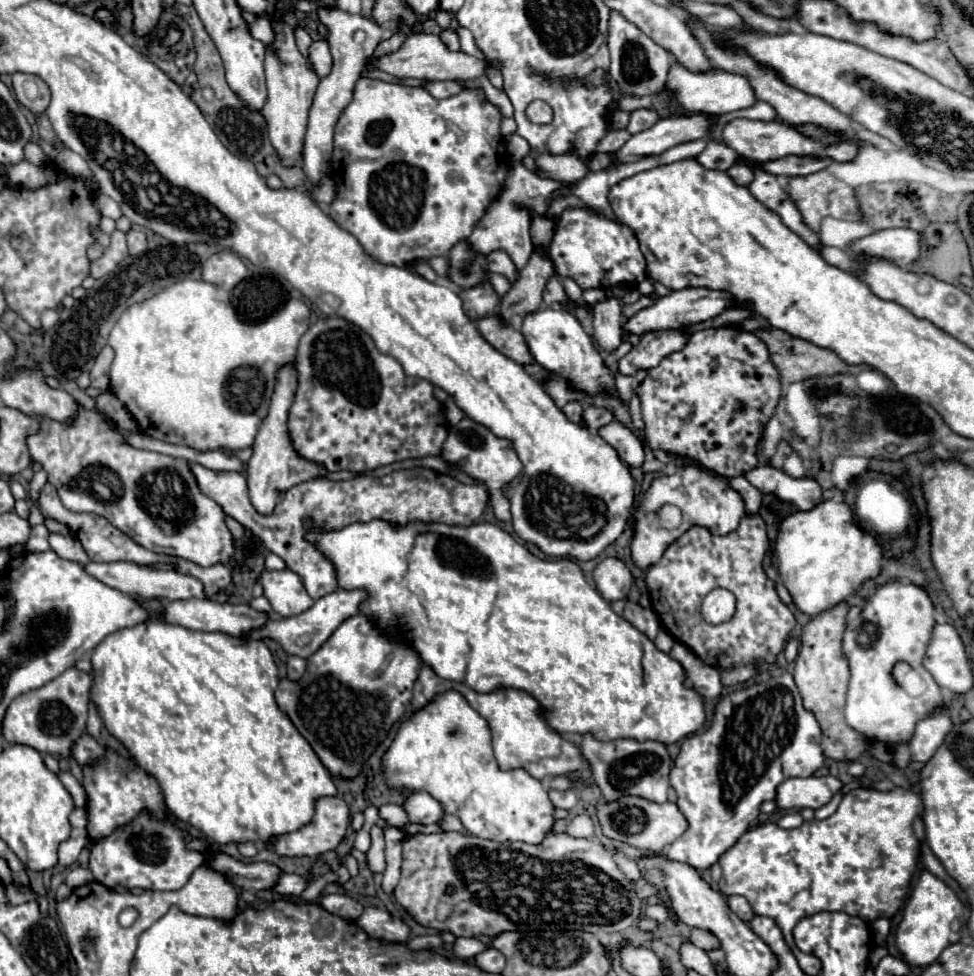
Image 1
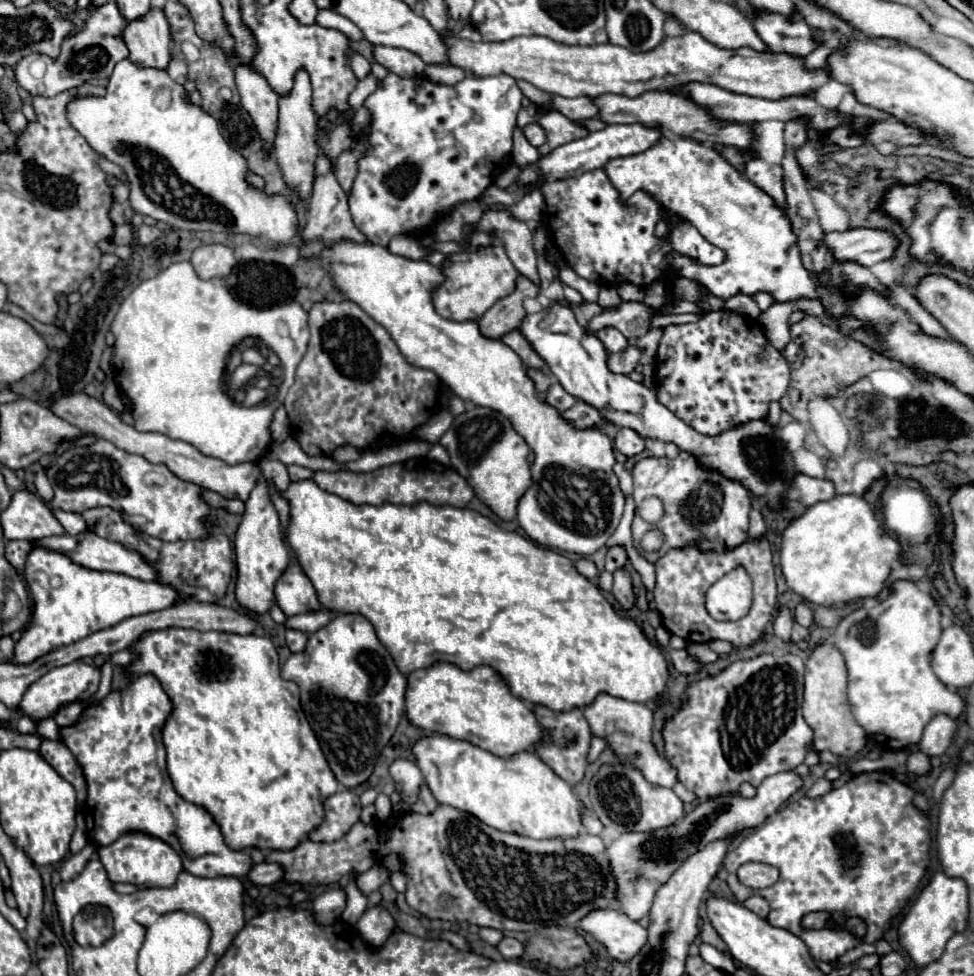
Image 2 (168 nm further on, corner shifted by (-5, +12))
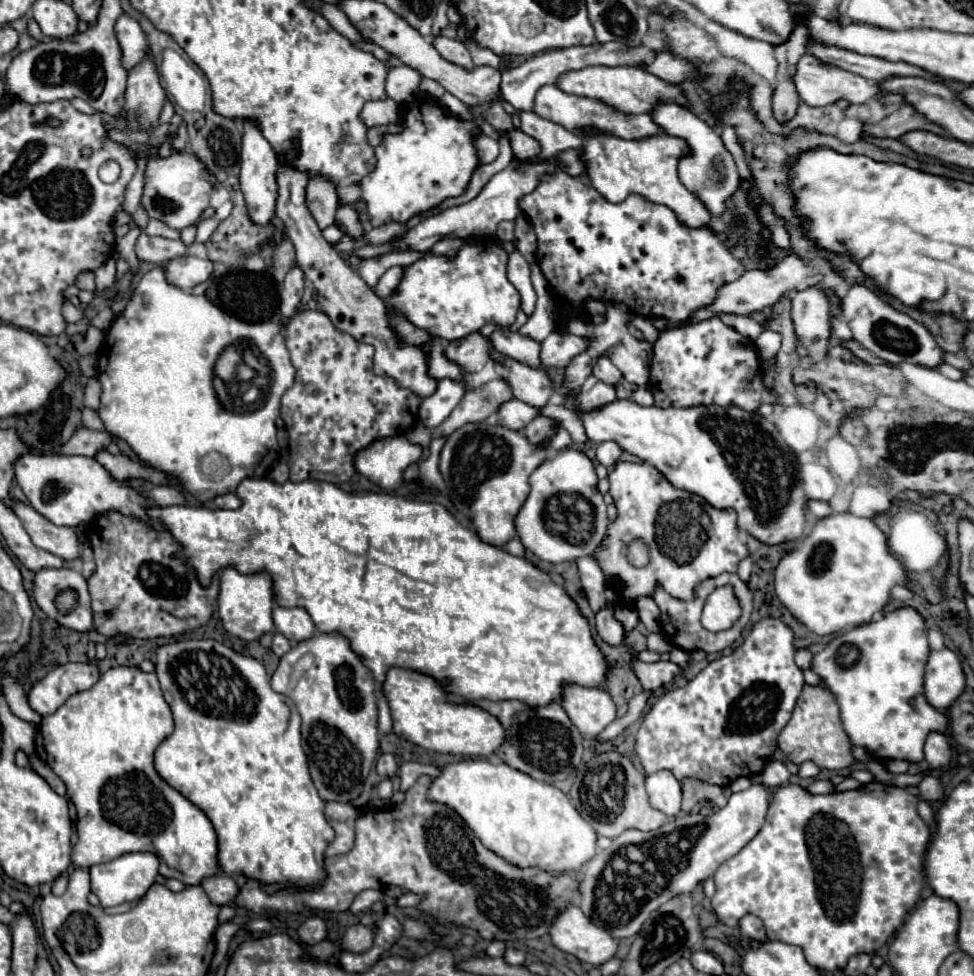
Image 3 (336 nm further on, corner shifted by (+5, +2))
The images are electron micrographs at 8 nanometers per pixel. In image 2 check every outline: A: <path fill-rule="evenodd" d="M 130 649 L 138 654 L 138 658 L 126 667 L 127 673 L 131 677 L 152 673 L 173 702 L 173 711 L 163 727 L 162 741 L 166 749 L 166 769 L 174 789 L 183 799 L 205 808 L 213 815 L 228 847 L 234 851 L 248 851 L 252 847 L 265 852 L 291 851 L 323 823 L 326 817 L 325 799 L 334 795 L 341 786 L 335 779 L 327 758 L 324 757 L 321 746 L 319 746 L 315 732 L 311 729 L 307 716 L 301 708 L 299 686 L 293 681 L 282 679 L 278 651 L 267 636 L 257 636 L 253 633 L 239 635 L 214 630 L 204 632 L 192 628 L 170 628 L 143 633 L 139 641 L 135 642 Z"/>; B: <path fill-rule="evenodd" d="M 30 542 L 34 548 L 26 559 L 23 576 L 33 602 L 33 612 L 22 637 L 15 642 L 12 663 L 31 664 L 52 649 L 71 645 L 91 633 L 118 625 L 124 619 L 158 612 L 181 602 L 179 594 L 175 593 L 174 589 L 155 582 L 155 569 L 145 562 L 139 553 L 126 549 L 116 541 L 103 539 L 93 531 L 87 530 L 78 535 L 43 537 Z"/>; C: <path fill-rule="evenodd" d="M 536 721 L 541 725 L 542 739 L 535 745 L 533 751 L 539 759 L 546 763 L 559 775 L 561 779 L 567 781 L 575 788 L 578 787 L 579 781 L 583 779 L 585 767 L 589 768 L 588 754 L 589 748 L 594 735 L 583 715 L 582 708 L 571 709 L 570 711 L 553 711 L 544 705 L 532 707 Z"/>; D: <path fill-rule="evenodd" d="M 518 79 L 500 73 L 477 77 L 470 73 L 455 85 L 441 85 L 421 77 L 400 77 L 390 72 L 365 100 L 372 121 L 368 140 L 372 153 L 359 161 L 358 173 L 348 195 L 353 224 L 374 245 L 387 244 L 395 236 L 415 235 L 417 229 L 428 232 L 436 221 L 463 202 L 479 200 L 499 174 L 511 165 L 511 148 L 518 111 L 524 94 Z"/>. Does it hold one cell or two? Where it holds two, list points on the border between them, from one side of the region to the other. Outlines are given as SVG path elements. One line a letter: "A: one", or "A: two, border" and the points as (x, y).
A: one
B: two, border (34, 548), (40, 546), (58, 550), (77, 564), (92, 570), (119, 572), (154, 582)
C: one
D: one

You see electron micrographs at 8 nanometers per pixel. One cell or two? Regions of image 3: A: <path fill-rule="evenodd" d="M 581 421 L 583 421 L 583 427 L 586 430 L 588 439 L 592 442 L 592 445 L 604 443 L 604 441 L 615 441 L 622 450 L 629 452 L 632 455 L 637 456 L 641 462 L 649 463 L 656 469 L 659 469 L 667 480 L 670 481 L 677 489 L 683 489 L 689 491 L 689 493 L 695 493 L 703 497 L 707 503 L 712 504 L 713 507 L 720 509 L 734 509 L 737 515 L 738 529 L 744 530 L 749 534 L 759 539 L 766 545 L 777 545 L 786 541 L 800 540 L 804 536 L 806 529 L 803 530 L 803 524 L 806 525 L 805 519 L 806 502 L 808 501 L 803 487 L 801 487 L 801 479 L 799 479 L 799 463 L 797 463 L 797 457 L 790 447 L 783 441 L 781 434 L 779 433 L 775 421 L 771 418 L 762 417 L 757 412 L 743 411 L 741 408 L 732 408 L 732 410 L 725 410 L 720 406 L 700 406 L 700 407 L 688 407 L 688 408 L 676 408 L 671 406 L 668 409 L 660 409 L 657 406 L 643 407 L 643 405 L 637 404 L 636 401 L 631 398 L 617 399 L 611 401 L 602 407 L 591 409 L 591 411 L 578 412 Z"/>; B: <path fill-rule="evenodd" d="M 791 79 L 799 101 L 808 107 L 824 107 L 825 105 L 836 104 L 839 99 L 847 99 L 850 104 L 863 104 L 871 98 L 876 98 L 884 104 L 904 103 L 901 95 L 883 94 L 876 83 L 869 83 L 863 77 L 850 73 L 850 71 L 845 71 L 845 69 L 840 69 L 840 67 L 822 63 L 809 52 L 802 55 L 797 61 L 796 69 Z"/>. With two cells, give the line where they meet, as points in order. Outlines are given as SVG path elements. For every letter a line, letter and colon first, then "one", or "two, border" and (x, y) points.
A: one
B: one

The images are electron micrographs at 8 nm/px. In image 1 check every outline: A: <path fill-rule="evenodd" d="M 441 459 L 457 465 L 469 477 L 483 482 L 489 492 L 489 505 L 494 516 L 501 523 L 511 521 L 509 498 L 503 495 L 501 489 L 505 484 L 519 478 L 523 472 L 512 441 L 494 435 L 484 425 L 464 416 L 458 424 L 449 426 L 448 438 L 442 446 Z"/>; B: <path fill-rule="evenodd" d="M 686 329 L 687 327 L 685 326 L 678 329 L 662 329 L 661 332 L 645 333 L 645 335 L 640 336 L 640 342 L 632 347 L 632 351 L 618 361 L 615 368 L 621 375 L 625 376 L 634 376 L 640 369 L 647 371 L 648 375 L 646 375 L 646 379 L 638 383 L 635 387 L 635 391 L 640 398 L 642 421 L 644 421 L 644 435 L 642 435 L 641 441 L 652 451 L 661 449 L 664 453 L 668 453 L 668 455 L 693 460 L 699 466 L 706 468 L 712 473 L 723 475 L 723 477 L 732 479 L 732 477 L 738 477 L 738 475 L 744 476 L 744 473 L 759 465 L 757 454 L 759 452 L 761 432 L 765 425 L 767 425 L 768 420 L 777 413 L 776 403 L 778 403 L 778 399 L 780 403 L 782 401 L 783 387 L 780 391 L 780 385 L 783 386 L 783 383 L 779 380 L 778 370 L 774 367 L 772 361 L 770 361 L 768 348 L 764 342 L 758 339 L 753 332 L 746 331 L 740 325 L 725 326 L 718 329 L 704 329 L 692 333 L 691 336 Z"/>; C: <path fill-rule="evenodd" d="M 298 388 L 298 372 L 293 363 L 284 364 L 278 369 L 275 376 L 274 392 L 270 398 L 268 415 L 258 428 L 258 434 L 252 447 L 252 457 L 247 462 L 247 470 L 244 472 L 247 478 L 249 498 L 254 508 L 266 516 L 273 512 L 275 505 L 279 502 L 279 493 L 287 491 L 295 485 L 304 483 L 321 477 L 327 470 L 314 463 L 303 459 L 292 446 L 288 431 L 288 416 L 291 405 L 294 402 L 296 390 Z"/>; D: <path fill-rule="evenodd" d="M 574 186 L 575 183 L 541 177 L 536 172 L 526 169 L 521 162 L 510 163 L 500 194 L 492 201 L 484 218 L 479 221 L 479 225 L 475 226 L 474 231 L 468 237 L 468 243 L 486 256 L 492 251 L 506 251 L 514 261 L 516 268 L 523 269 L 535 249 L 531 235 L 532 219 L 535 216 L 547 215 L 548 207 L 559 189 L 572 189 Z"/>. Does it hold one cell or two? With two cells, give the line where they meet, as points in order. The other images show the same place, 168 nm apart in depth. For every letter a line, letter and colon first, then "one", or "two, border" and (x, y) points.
A: one
B: two, border (690, 336), (680, 349), (671, 352), (647, 371)
C: one
D: one

